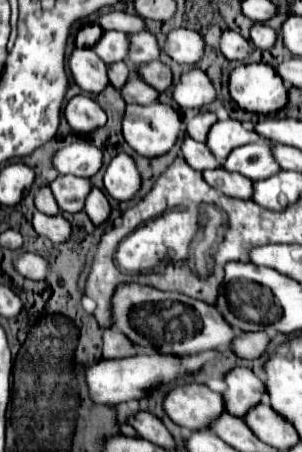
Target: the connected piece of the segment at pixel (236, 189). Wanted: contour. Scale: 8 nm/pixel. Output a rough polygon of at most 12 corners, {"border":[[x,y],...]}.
{"border":[[224,167],[204,171],[204,181],[228,197],[250,199],[252,181]]}

